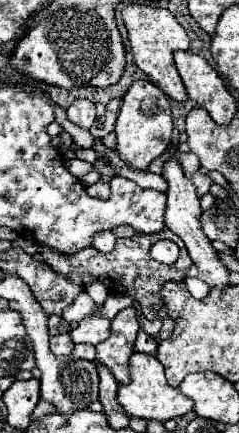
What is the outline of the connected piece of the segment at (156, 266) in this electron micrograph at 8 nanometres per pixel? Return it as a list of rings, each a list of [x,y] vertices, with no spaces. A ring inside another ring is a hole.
[[[164,227],[164,229],[158,231],[158,233],[150,233],[150,235],[134,235],[134,237],[130,237],[130,239],[118,239],[118,241],[116,241],[116,247],[114,247],[110,253],[100,253],[100,251],[96,251],[94,247],[86,247],[86,249],[82,249],[80,253],[76,253],[76,255],[72,255],[72,257],[62,257],[60,253],[56,253],[54,249],[48,249],[46,245],[40,247],[40,253],[42,253],[42,257],[44,257],[44,263],[46,263],[54,273],[70,279],[72,283],[76,283],[76,285],[80,285],[80,287],[88,287],[92,281],[100,281],[100,283],[104,283],[106,289],[110,289],[110,293],[120,293],[120,295],[126,295],[126,297],[136,299],[136,301],[140,303],[142,313],[144,313],[144,317],[146,317],[148,321],[154,319],[154,313],[152,313],[150,307],[152,307],[152,305],[158,305],[158,307],[160,307],[160,315],[158,315],[158,317],[162,319],[164,325],[162,325],[162,331],[158,333],[156,343],[160,343],[162,339],[170,337],[170,333],[174,331],[176,321],[168,315],[168,311],[166,311],[166,307],[164,307],[164,303],[162,303],[162,299],[160,299],[160,291],[162,291],[164,283],[168,283],[168,281],[184,283],[186,273],[188,273],[192,261],[190,261],[190,257],[188,257],[188,251],[184,249],[184,243],[180,241],[180,237],[174,235],[168,227]],[[158,239],[170,239],[170,241],[178,243],[178,247],[180,247],[180,257],[178,257],[178,261],[176,261],[174,265],[162,265],[162,263],[158,263],[158,261],[154,261],[154,259],[150,257],[150,247],[152,247]]]

